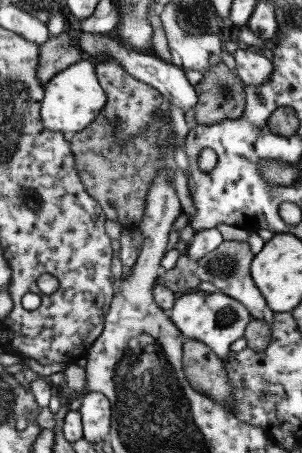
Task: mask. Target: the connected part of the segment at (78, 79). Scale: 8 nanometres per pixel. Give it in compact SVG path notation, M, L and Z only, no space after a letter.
M82 58L75 64L60 70L44 85L44 95L40 100L39 118L42 125L49 130L59 131L67 136L78 133L98 115L105 104L106 96L99 86L94 62Z

